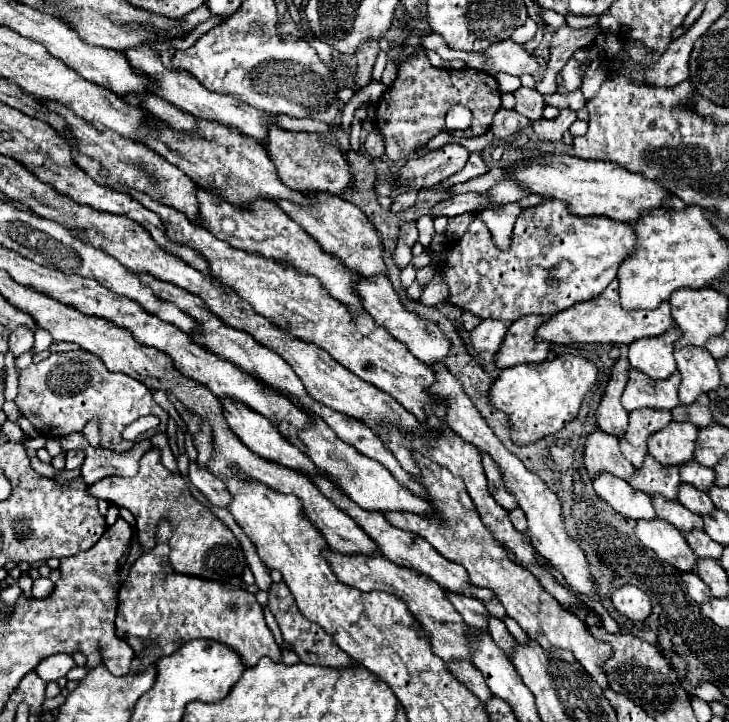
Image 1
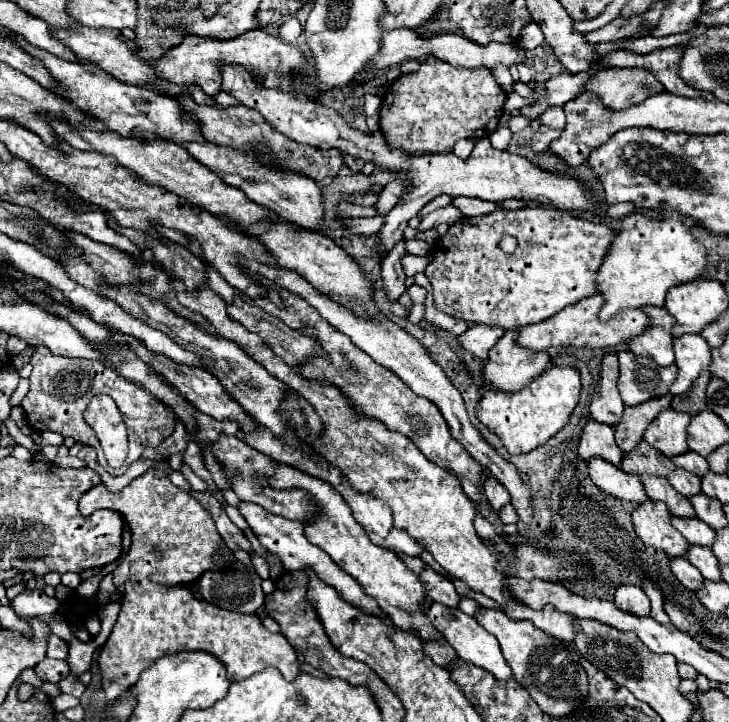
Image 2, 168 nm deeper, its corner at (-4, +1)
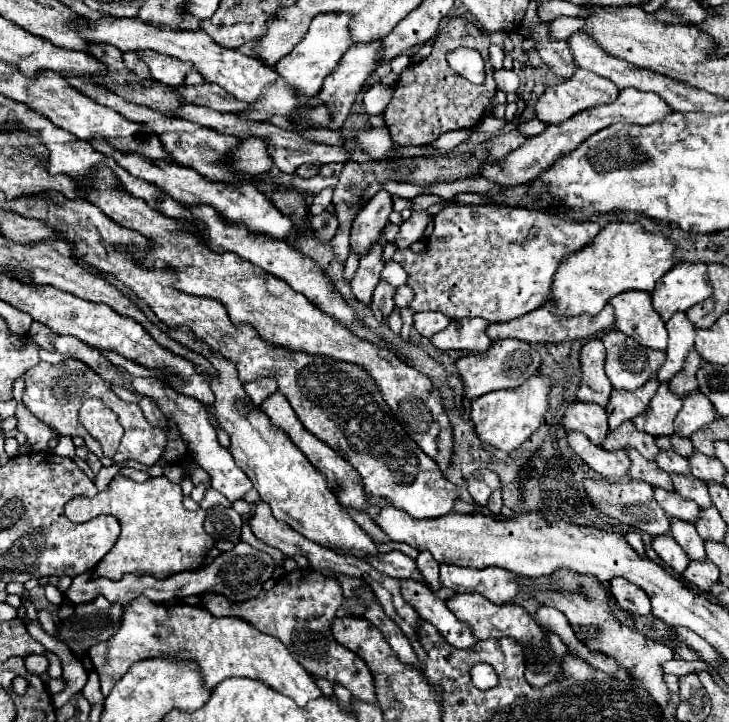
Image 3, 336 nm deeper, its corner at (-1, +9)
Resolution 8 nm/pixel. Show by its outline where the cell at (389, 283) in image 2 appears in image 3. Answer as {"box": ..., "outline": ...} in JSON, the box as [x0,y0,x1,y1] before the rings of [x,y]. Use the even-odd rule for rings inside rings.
{"box":[372,280,394,324],"outline":[[[380,280],[380,284],[374,290],[372,308],[378,308],[384,314],[384,324],[386,324],[386,318],[394,312],[394,300],[392,300],[392,296],[394,296],[394,288],[390,284],[386,284],[384,280]]]}

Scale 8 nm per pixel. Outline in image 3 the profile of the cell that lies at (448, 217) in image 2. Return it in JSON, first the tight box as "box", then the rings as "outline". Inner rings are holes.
{"box":[394,212,430,248],"outline":[[[412,212],[412,216],[400,224],[400,232],[394,238],[394,244],[398,248],[408,248],[410,244],[418,242],[428,222],[430,222],[430,216],[426,212]]]}

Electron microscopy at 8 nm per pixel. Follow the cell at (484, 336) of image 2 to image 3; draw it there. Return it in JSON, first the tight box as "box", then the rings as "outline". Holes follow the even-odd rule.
{"box":[430,318,492,352],"outline":[[[462,318],[452,320],[442,332],[434,334],[430,342],[438,350],[470,350],[486,352],[492,340],[486,336],[488,322],[482,318]]]}

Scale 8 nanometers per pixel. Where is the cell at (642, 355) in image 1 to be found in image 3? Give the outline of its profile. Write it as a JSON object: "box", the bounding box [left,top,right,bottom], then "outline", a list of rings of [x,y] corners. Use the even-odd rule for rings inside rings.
{"box":[610,290,668,350],"outline":[[[630,290],[610,298],[610,304],[614,306],[614,324],[620,332],[632,336],[642,346],[666,350],[668,332],[660,314],[652,308],[650,294]]]}

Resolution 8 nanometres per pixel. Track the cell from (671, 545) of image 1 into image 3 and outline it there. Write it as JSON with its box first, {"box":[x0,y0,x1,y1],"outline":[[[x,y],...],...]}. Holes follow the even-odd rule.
{"box":[584,480,670,536],"outline":[[[586,480],[584,492],[586,492],[586,498],[590,500],[590,504],[604,516],[610,516],[622,524],[634,526],[650,536],[670,532],[670,520],[668,520],[666,512],[658,506],[658,502],[654,502],[654,490],[648,482],[642,482],[642,480],[616,480],[616,482]]]}

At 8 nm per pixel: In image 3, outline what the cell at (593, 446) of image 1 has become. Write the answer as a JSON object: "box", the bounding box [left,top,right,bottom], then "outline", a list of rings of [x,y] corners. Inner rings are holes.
{"box":[562,402,608,446],"outline":[[[572,402],[564,412],[562,424],[566,430],[578,430],[588,436],[596,446],[602,444],[604,434],[608,432],[608,420],[604,408],[592,402]]]}

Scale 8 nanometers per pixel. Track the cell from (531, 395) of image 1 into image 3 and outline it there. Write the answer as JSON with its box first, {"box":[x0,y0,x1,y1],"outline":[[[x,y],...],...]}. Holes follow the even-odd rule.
{"box":[470,374,550,452],"outline":[[[536,374],[536,376],[530,376],[520,388],[488,392],[472,400],[470,420],[474,422],[474,430],[478,438],[504,452],[516,450],[540,426],[542,416],[548,406],[548,394],[550,394],[550,378]]]}

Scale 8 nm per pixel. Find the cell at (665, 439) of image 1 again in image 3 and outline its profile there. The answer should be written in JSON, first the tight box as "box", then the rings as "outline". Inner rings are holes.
{"box":[634,382,682,436],"outline":[[[662,382],[658,386],[654,398],[650,400],[646,412],[642,412],[634,418],[634,424],[638,430],[642,430],[646,434],[670,436],[670,434],[674,434],[672,424],[674,424],[674,418],[680,408],[682,408],[682,400],[670,392],[666,382]]]}

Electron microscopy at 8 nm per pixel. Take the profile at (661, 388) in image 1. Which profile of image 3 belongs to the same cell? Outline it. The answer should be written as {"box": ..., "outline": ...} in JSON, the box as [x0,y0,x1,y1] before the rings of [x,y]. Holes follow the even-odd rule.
{"box":[600,330,666,390],"outline":[[[608,330],[600,336],[606,348],[606,376],[614,388],[636,390],[642,386],[666,360],[662,350],[652,350],[620,330]]]}

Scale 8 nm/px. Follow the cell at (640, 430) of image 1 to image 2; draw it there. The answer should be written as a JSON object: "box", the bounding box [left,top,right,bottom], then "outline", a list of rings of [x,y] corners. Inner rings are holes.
{"box":[615,394,671,452],"outline":[[[665,394],[665,398],[653,398],[641,406],[627,406],[621,426],[615,428],[617,446],[623,452],[635,450],[643,440],[647,426],[657,418],[661,410],[667,410],[671,406],[671,398],[671,394]]]}

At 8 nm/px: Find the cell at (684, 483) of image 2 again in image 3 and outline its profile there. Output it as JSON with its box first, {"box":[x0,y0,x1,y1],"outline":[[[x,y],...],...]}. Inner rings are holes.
{"box":[656,450,690,474],"outline":[[[660,450],[658,452],[658,458],[656,458],[656,464],[666,470],[668,474],[690,474],[690,466],[688,466],[688,460],[676,452],[670,452],[670,450]]]}

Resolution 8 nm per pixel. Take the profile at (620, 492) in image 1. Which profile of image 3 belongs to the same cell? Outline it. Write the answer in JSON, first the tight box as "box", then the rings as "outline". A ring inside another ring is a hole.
{"box":[566,432,630,478],"outline":[[[566,432],[568,444],[570,448],[594,470],[598,472],[602,478],[622,478],[626,476],[628,468],[630,468],[630,458],[624,450],[614,450],[608,452],[602,446],[592,444],[586,436],[582,436],[580,432]]]}

